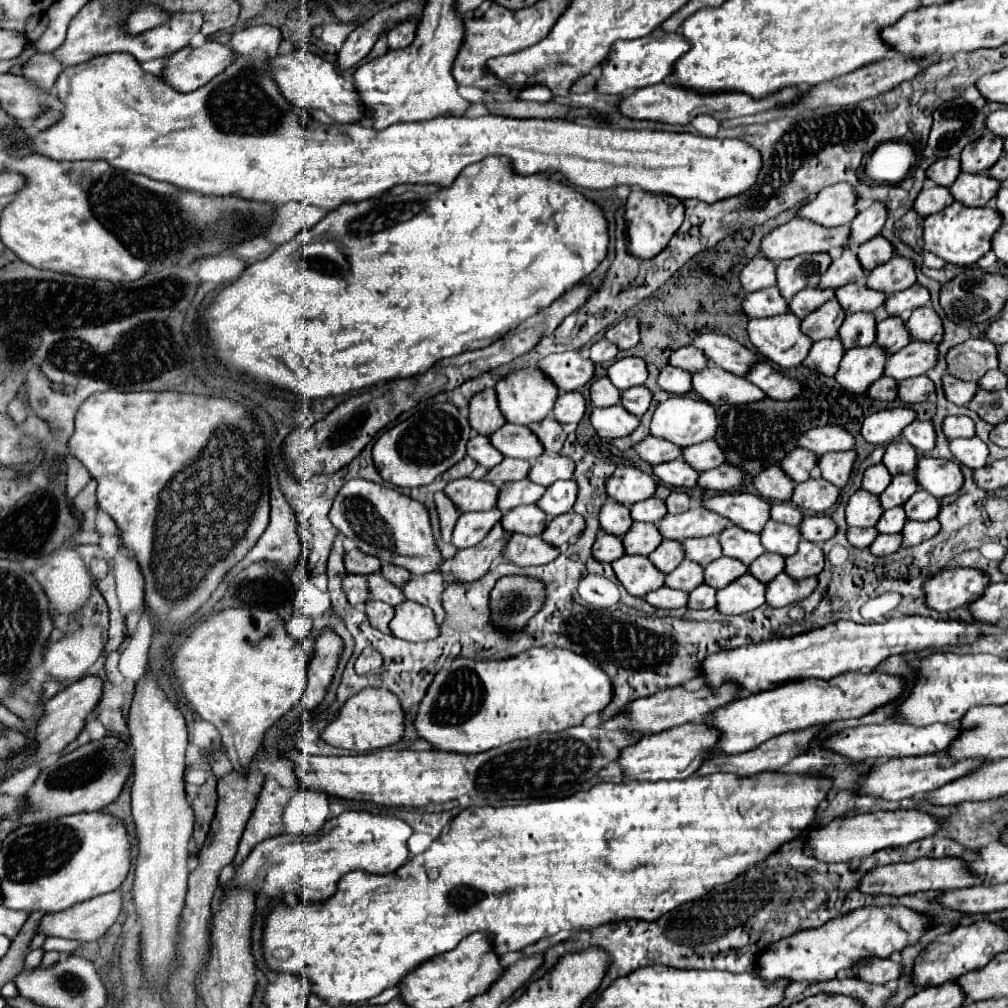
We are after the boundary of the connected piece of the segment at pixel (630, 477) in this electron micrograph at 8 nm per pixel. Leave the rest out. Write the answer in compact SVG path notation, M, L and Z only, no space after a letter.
M620 465L616 473L612 473L612 477L606 481L606 493L624 505L634 505L654 497L656 487L658 483L652 475L640 471L638 467L626 465Z

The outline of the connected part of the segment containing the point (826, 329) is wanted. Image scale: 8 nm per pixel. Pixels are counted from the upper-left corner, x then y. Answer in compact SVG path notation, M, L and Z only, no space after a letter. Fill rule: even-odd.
M832 299L818 307L816 311L812 311L806 319L802 319L802 329L806 329L806 333L810 333L814 341L830 339L838 335L844 317L846 317L844 309L838 305L836 299Z

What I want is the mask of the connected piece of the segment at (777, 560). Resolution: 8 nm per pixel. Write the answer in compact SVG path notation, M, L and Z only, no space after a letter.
M764 553L748 569L756 579L768 583L768 581L772 581L776 575L780 575L784 571L784 557L778 555L778 553Z

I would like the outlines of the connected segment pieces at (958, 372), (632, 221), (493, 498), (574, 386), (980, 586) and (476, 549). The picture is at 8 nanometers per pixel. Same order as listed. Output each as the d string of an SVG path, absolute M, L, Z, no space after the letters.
M970 339L946 355L948 373L962 381L978 381L988 369L998 367L998 349L988 339Z
M632 189L628 195L626 213L624 213L626 225L628 225L628 239L626 239L628 251L640 259L650 259L658 255L668 245L668 241L674 237L674 233L680 229L684 221L684 211L686 207L678 197L654 195L654 193Z
M472 477L450 481L444 493L456 503L460 511L486 511L494 509L498 501L498 487L488 481L478 481Z
M564 351L558 355L544 357L538 367L548 373L548 377L556 383L560 393L578 391L594 377L594 361L582 357L580 351Z
M944 569L926 581L926 603L936 611L966 607L982 597L988 585L990 579L980 569Z
M496 523L492 531L486 535L484 541L470 549L462 549L454 555L454 559L444 561L442 573L452 573L456 581L476 581L482 577L496 559L502 557L502 551L506 547L506 541L510 541L512 533L502 527L502 523Z

